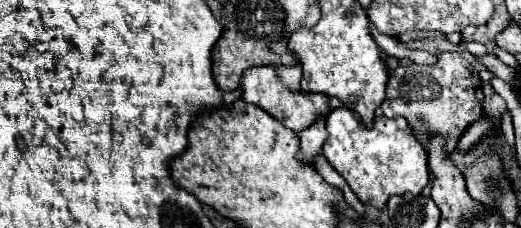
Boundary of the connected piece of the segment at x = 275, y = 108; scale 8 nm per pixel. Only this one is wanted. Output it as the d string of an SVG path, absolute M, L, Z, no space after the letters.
M253 67L253 69L247 69L245 75L241 75L241 91L243 91L241 99L245 99L251 105L261 107L271 117L281 121L287 129L291 129L293 133L299 133L299 131L307 129L309 125L313 125L313 121L319 115L327 115L329 113L327 95L321 95L321 93L289 93L283 87L283 83L279 81L275 67Z

